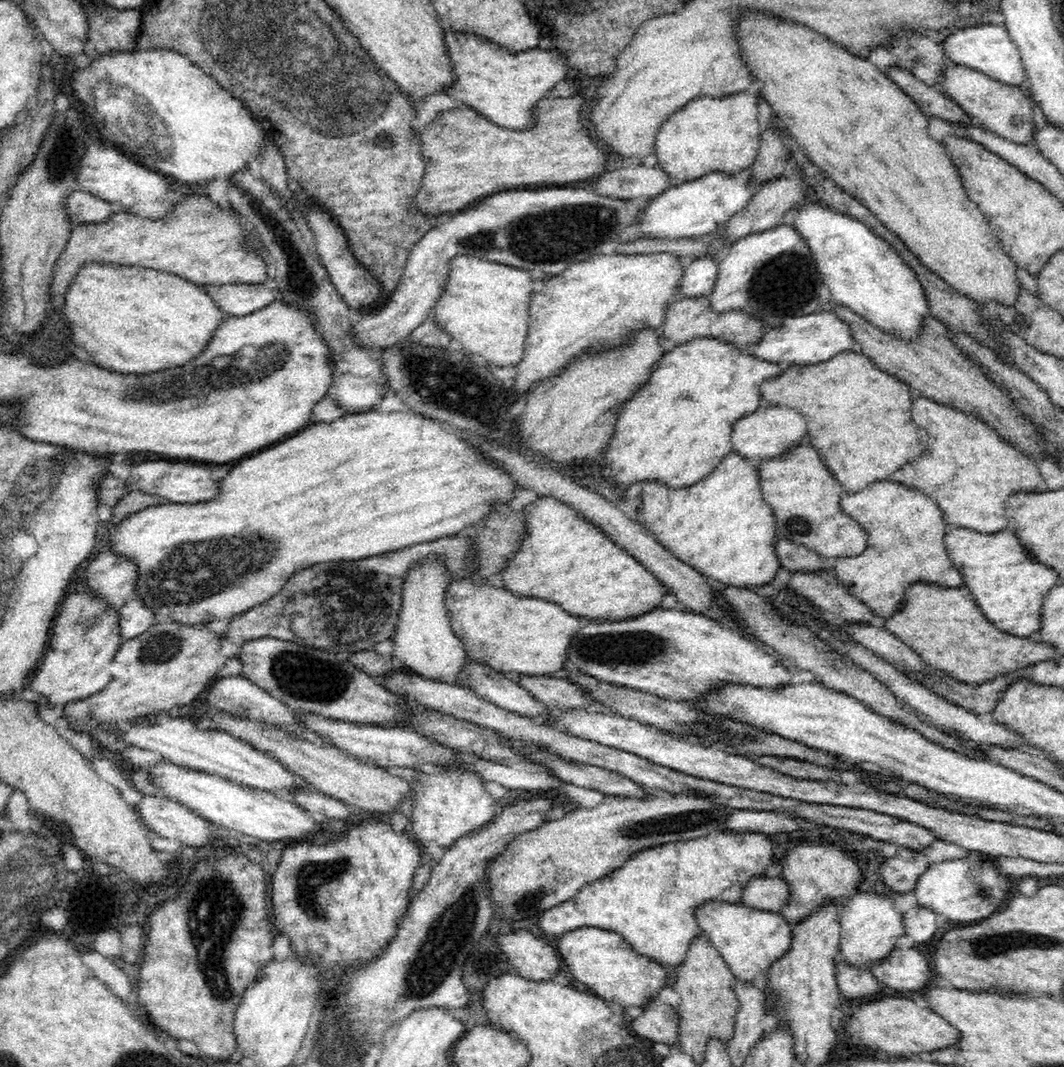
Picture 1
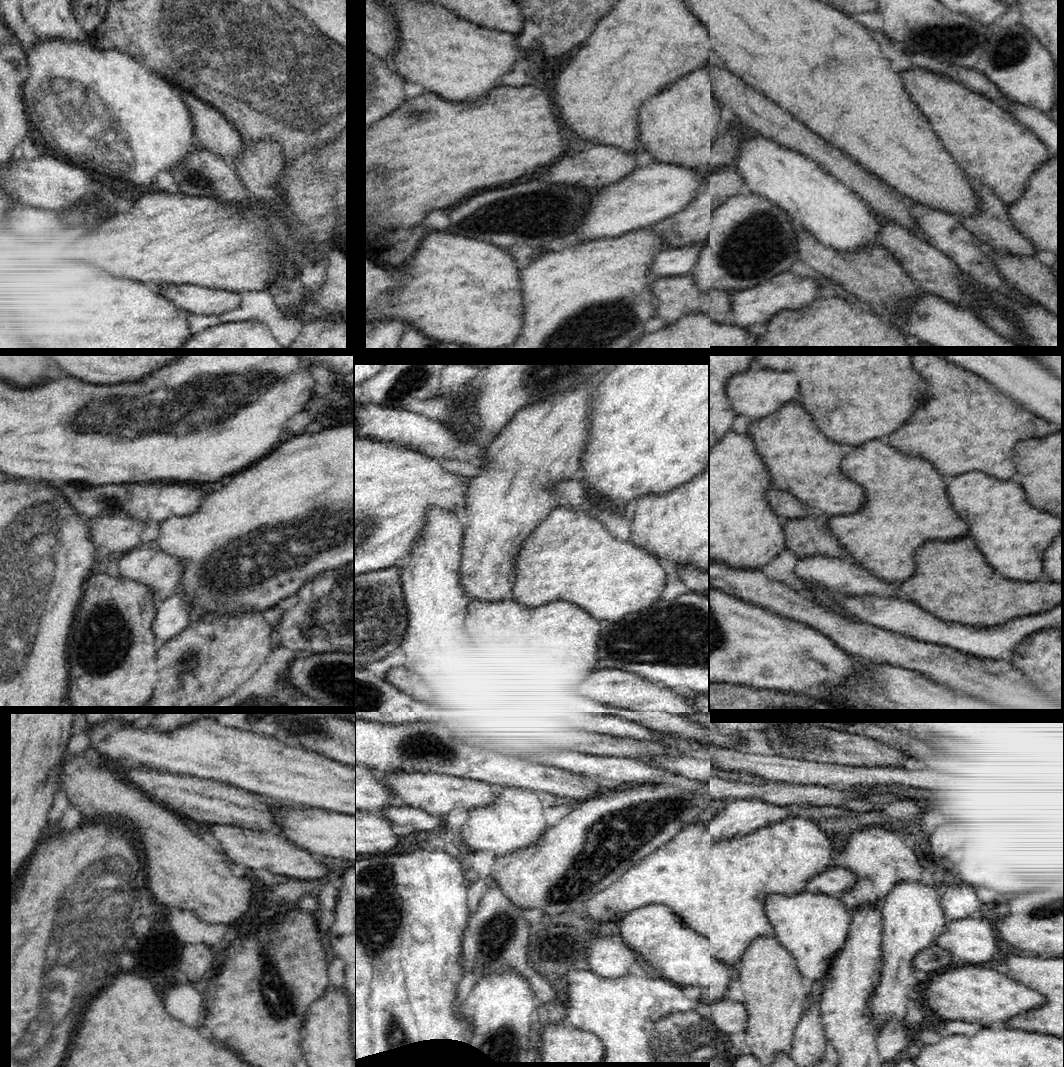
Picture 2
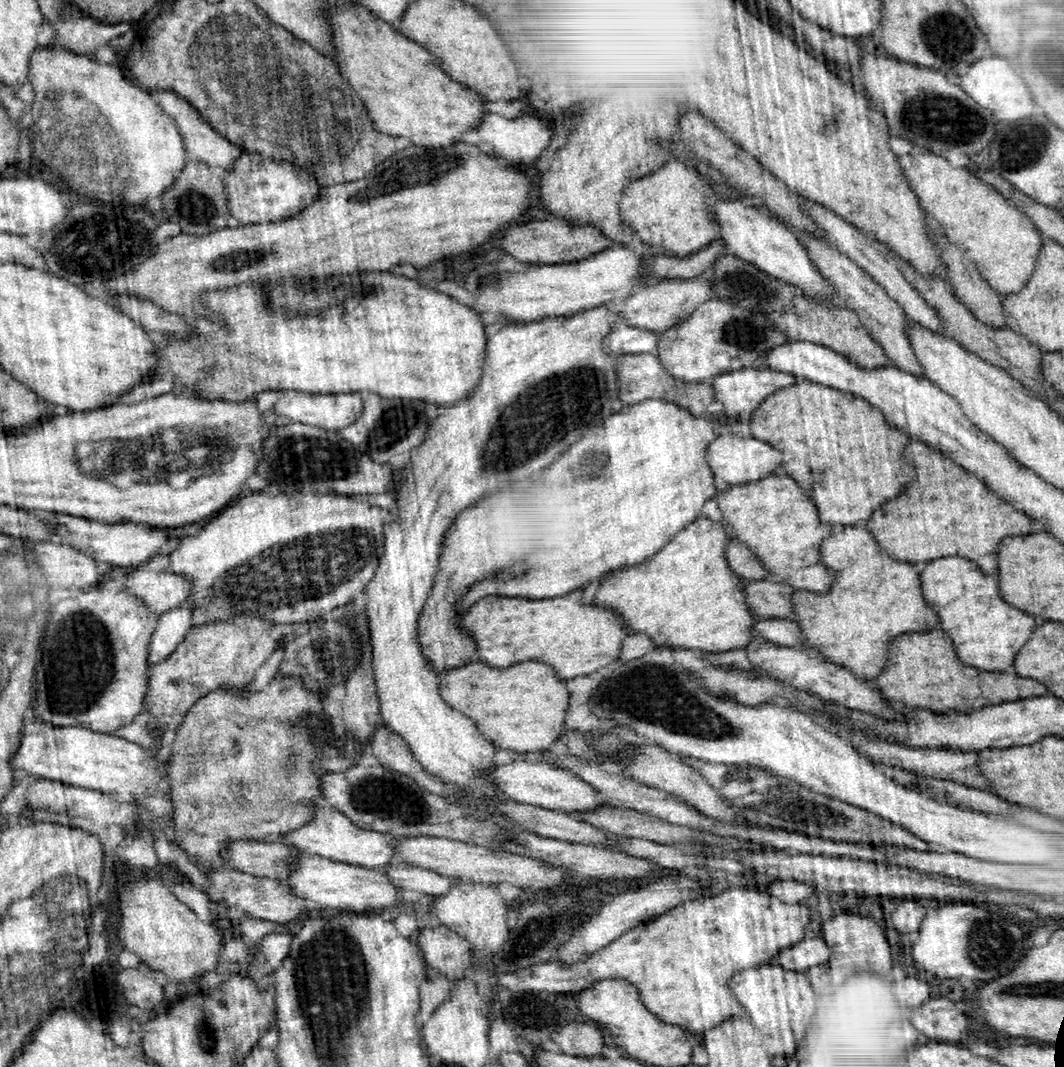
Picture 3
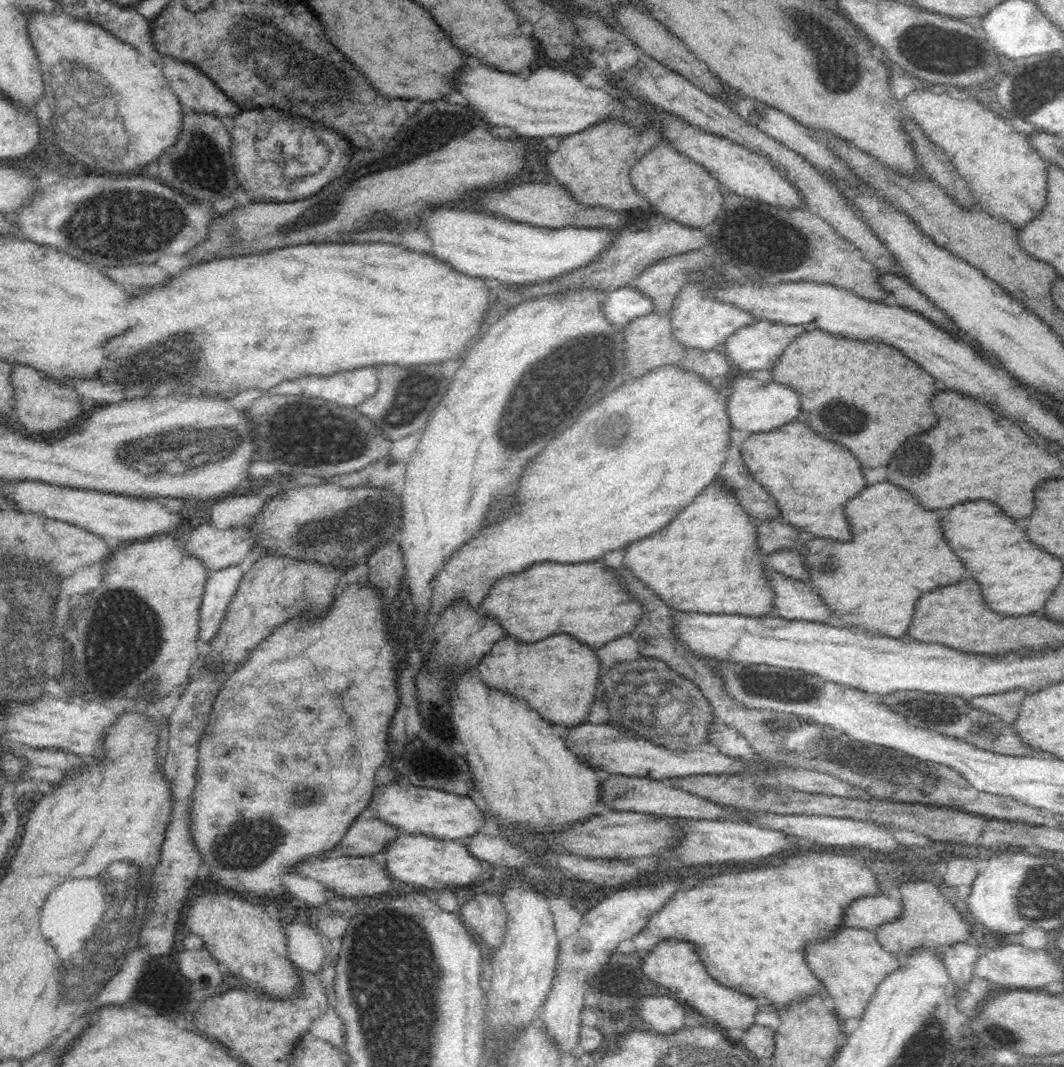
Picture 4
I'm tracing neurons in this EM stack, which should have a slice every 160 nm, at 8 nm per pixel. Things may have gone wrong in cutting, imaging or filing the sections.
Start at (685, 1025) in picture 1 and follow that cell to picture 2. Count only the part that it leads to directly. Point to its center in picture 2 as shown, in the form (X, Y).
(776, 1000)

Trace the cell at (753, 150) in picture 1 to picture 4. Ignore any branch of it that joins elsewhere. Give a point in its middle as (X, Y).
(687, 193)

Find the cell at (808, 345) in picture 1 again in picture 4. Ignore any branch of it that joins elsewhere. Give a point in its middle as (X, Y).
(758, 347)

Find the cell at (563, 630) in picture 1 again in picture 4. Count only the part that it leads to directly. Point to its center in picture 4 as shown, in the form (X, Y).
(559, 679)

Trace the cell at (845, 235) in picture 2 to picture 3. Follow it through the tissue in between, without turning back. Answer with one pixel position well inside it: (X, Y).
(749, 234)

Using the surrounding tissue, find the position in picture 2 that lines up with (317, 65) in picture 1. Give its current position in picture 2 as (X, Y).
(279, 69)

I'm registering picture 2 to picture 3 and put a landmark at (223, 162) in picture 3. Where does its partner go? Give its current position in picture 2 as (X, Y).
(211, 115)

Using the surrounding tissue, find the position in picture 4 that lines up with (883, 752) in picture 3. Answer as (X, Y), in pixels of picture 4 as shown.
(923, 701)

